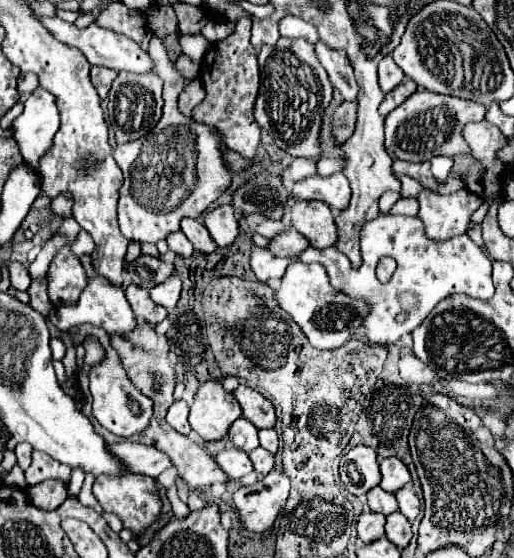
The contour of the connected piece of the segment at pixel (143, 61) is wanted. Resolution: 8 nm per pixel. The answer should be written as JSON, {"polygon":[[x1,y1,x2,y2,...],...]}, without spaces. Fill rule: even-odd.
{"polygon":[[38,17,38,19,42,21,42,25,46,25,46,29,58,41,80,49,90,65,102,65,102,67,108,67,108,69,114,69,114,71,130,71,130,73,150,73,150,71,154,71,154,63,152,63,148,51,144,51,136,41,128,39,126,35,104,29,98,23,90,23,88,27,78,29,76,25,70,25,66,21,58,19,58,17]]}

